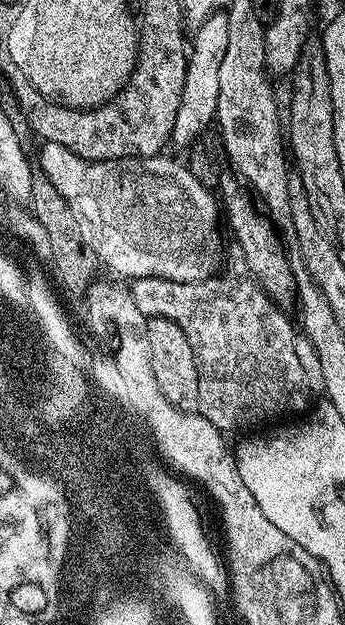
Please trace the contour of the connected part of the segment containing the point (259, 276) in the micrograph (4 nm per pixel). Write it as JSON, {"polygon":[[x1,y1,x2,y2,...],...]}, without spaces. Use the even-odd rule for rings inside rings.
{"polygon":[[222,178,219,183,219,191,223,196,223,207,229,210,229,227,241,246,241,255,245,258,248,274,257,280,258,285,267,292,278,305,292,304,295,299,295,284,293,281,294,264,289,264,289,257,285,253,285,247,277,237,279,233,274,220,268,214,259,212,253,208,254,200,248,194,237,188,236,178],[225,194,225,199,224,195],[253,202,253,203,252,203],[261,214,261,215,260,215]]}

